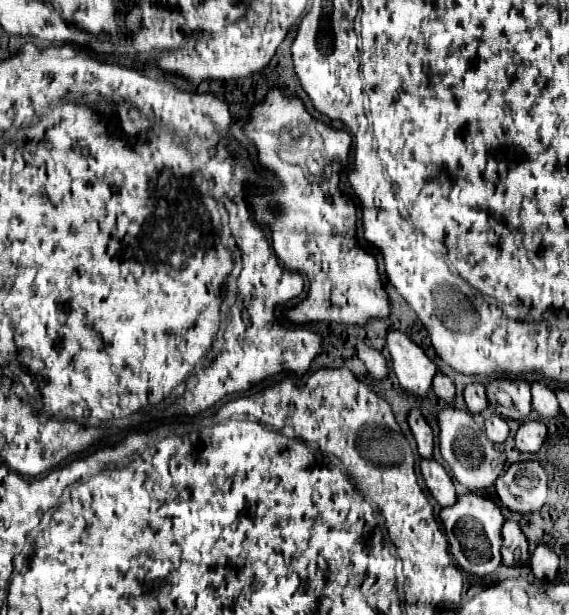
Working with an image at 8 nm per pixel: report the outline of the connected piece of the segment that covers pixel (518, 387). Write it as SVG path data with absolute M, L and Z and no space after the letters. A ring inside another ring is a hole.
M495 379L487 387L489 405L503 417L525 421L531 415L531 391L529 383L523 379ZM497 391L503 391L503 399L497 399Z

